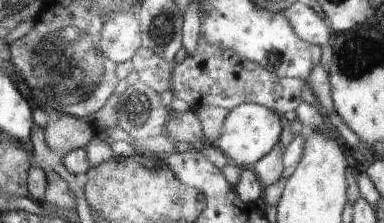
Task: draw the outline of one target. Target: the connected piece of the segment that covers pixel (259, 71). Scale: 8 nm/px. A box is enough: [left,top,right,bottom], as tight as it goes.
[171,33,303,113]

